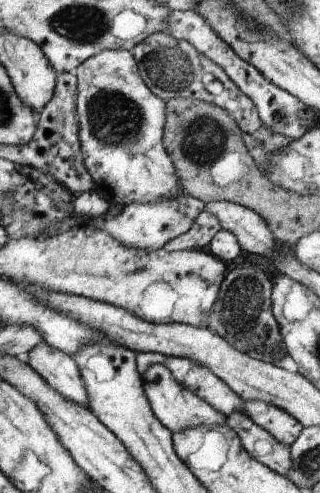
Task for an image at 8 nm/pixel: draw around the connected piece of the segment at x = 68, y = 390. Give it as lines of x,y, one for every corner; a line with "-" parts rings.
43,341
32,348
25,359
49,386
58,390
65,398
88,408
88,391
85,390
79,368
72,356

